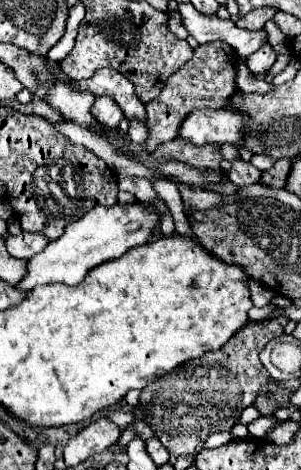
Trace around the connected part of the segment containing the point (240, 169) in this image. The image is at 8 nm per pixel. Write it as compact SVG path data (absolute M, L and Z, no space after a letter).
M235 161L231 171L227 173L229 175L229 181L237 187L245 187L245 185L253 185L253 183L259 183L261 179L261 171L255 169L251 163L245 163L245 161Z

